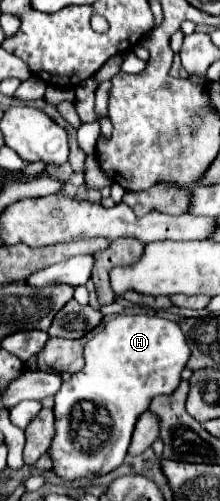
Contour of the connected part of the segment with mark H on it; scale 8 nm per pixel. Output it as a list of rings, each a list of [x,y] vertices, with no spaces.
[[[118,315],[108,321],[104,329],[98,329],[94,337],[84,347],[86,365],[82,371],[62,383],[60,391],[54,395],[54,415],[56,415],[56,435],[48,449],[52,459],[52,471],[62,481],[94,479],[106,475],[124,463],[132,429],[140,413],[148,409],[148,403],[156,395],[172,393],[180,383],[180,373],[190,357],[186,337],[178,323],[158,317],[158,315]]]

